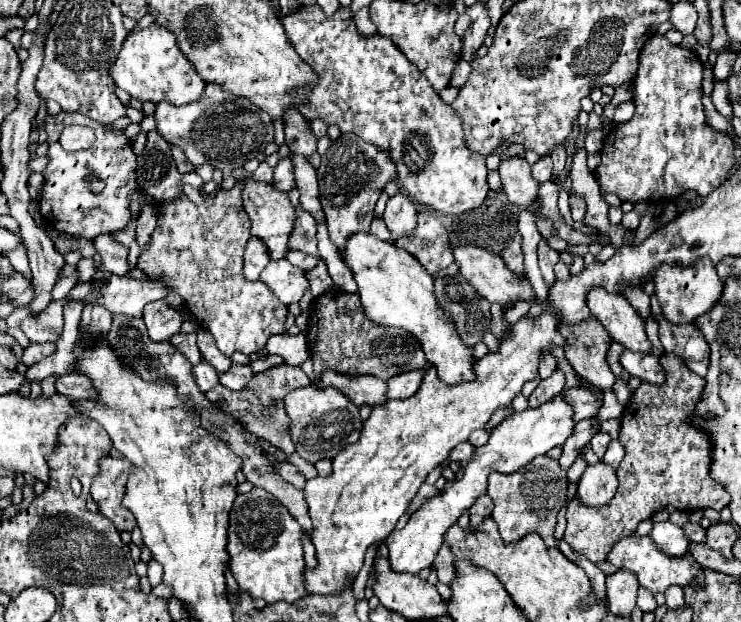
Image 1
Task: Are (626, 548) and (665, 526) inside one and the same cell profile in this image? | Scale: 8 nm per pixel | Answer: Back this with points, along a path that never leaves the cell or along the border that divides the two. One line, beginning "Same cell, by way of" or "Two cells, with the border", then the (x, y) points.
Two cells, with the border (649, 535), (654, 540), (656, 547), (660, 551), (665, 552), (666, 555), (674, 556), (675, 558), (682, 558), (688, 552)

